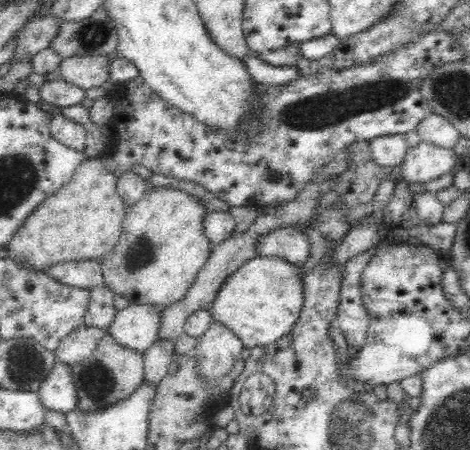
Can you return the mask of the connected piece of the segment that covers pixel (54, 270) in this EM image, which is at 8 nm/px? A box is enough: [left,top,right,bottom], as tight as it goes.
[46,260,104,290]

